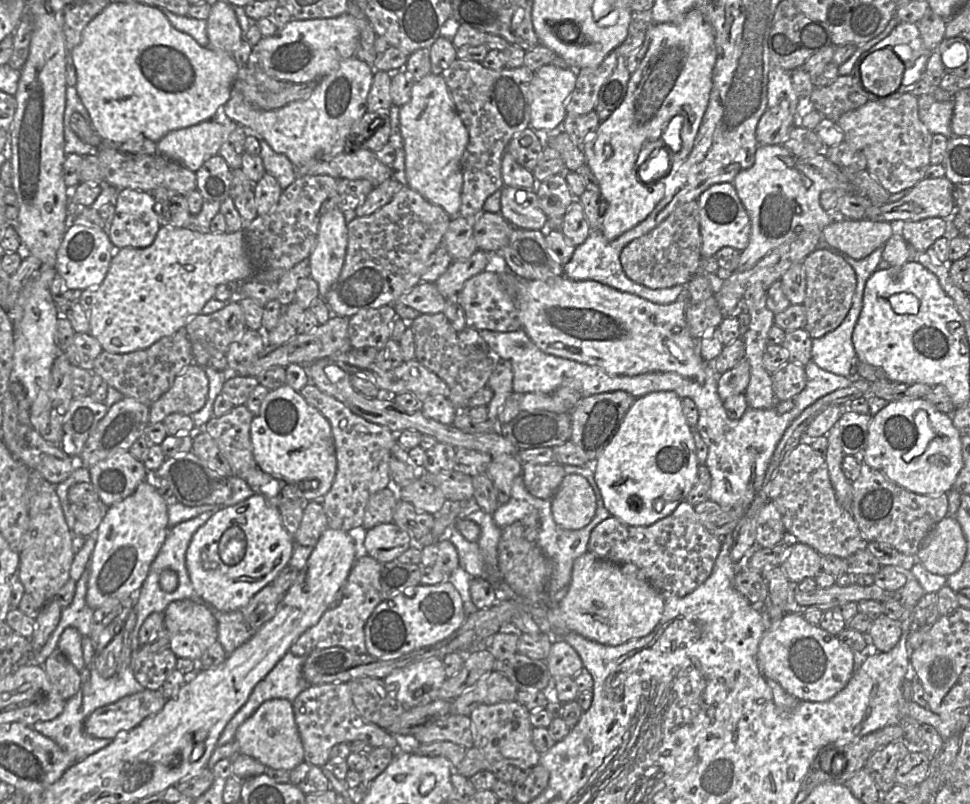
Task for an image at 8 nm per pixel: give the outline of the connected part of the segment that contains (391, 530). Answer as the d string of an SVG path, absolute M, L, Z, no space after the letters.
M394 522L367 530L363 541L366 555L380 563L392 562L412 546L409 534Z

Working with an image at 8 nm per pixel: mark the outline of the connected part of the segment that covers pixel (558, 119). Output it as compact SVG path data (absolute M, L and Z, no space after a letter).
M547 64L534 72L529 85L530 128L548 133L558 131L567 116L566 105L575 89L577 73L575 69L562 69Z

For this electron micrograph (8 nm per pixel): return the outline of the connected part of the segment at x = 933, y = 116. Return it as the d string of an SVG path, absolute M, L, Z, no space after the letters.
M931 94L918 97L918 113L931 134L951 137L950 122L953 115L953 101L937 101Z

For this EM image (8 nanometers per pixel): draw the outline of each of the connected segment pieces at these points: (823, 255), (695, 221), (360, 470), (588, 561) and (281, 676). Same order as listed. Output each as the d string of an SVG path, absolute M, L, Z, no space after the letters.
M817 247L809 253L802 264L806 272L806 294L803 305L806 310L805 330L813 338L822 337L837 328L852 306L857 277L854 269L840 255L842 252L827 247Z
M697 201L679 205L653 230L632 240L620 253L623 271L632 281L651 289L668 288L686 283L697 273L717 273L714 256L702 256L699 207Z
M310 382L299 393L328 420L332 430L337 471L333 485L321 504L328 518L328 526L344 532L362 527L369 498L382 489L392 487L389 461L391 449L397 443L397 434L354 414L342 402Z
M587 551L574 561L568 591L558 608L570 632L617 646L649 635L658 625L664 605L665 596L644 579L634 564L599 559Z
M290 651L255 686L249 699L225 727L218 740L218 746L234 740L238 727L249 718L258 707L272 699L293 701L310 685L302 674L305 657L293 655Z

